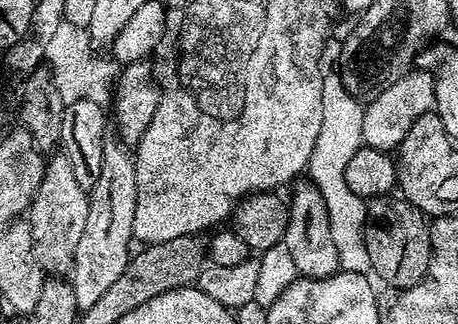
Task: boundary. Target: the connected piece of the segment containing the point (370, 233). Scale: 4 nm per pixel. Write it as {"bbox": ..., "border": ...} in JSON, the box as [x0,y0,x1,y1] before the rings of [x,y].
{"bbox":[364,194,430,289],"border":[[[393,194],[373,196],[366,205],[364,230],[370,271],[378,274],[388,286],[405,289],[426,278],[426,271],[430,268],[430,223],[427,216],[415,209],[408,200],[395,197]]]}

